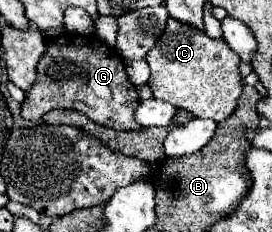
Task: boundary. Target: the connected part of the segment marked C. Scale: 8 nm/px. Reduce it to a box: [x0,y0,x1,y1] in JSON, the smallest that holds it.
[146,19,242,121]

